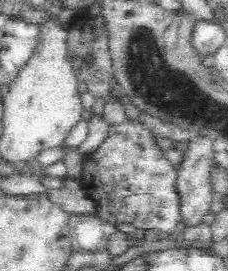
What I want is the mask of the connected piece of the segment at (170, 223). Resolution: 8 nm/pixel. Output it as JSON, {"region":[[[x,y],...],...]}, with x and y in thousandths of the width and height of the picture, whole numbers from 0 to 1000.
{"region":[[[553,435],[535,454],[478,461],[461,509],[421,554],[373,572],[355,690],[425,749],[491,734],[469,779],[513,804],[513,819],[570,823],[632,852],[689,845],[728,875],[763,863],[798,808],[789,716],[772,701],[781,620],[693,542],[693,502],[623,450]]]}

